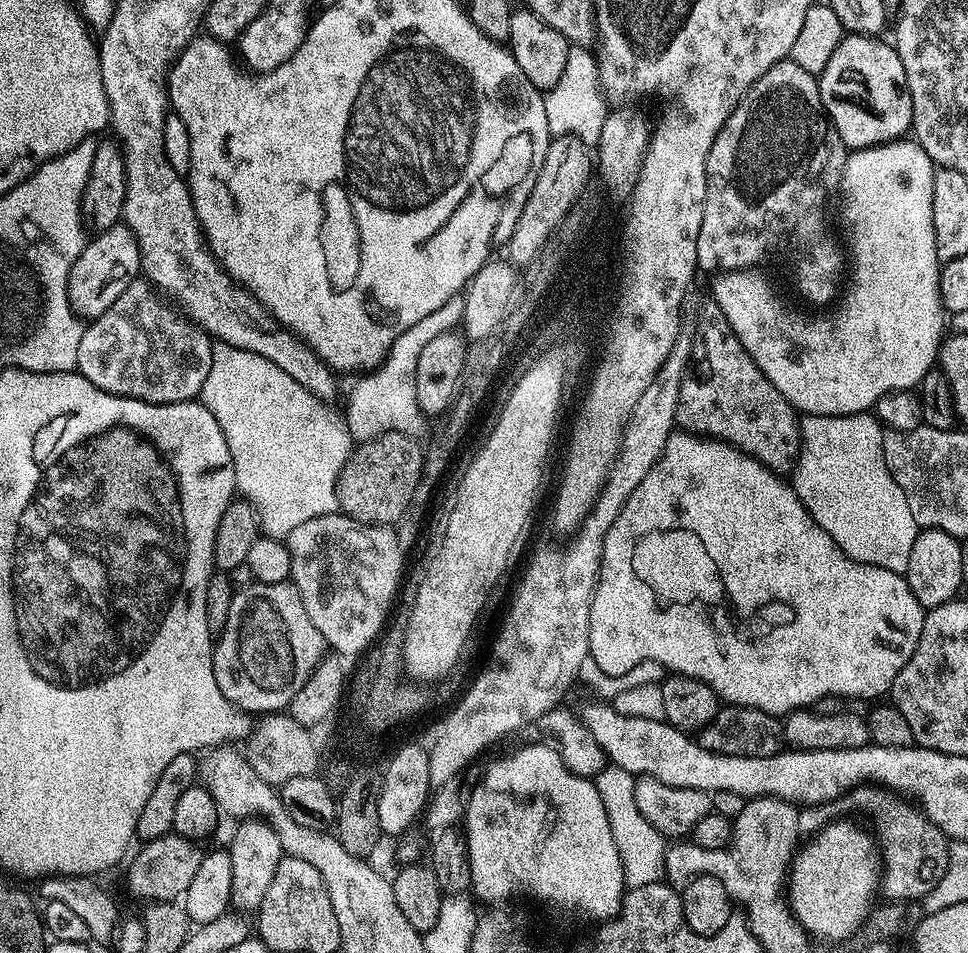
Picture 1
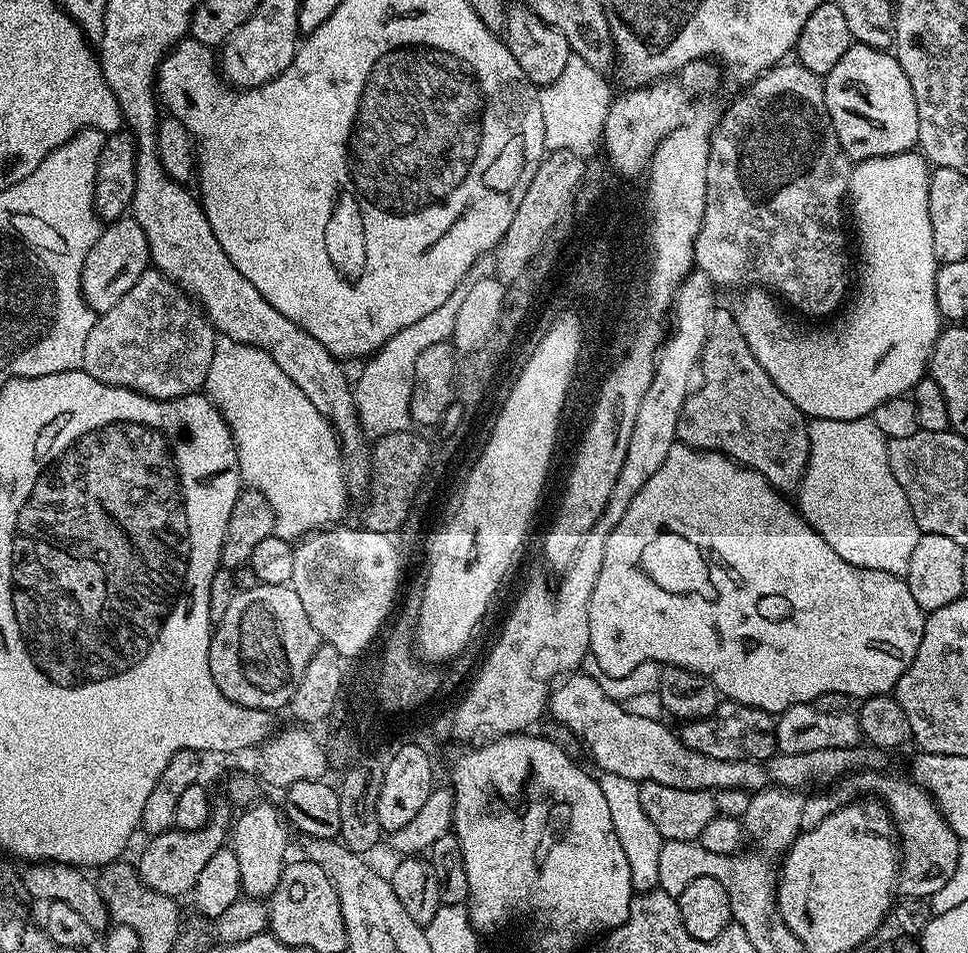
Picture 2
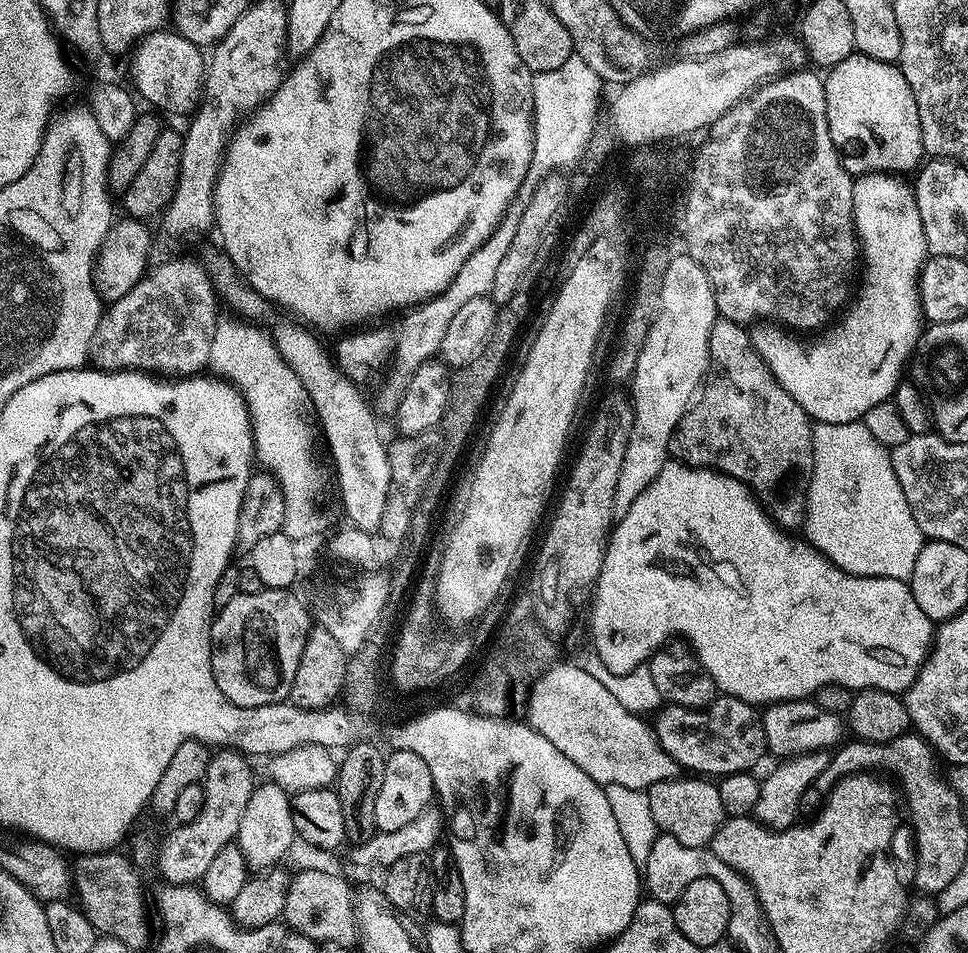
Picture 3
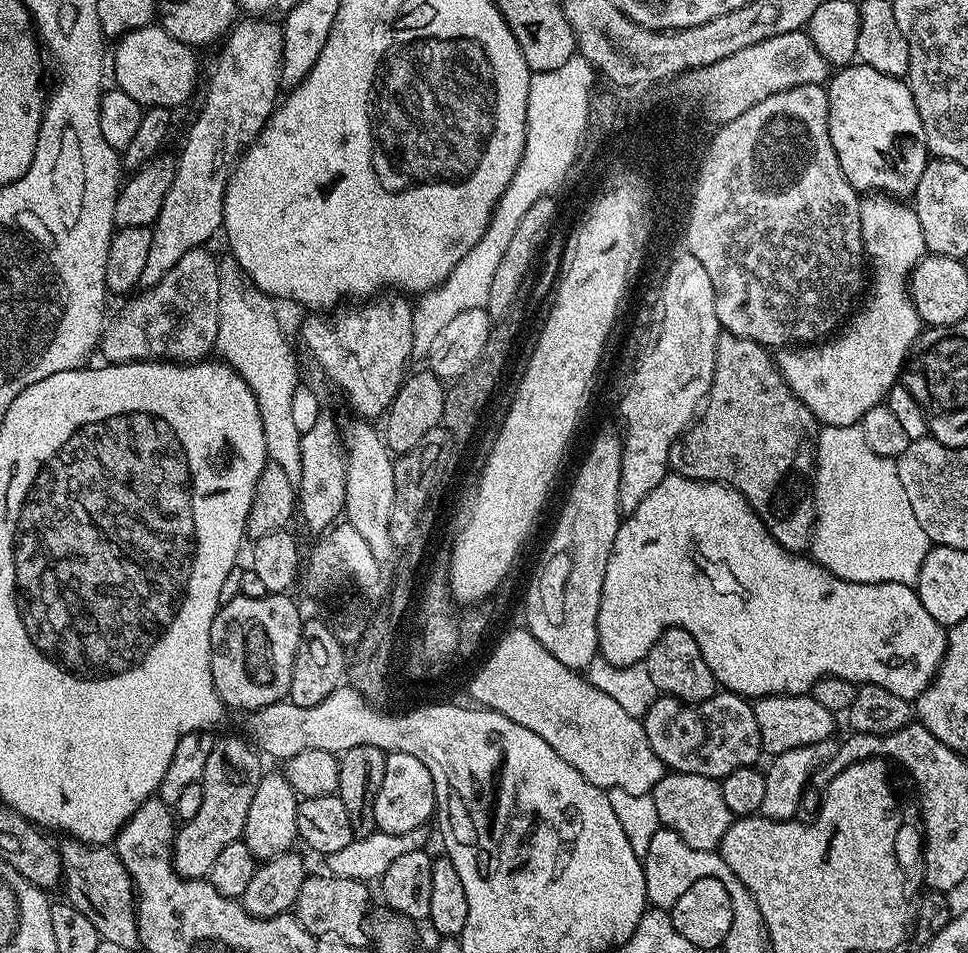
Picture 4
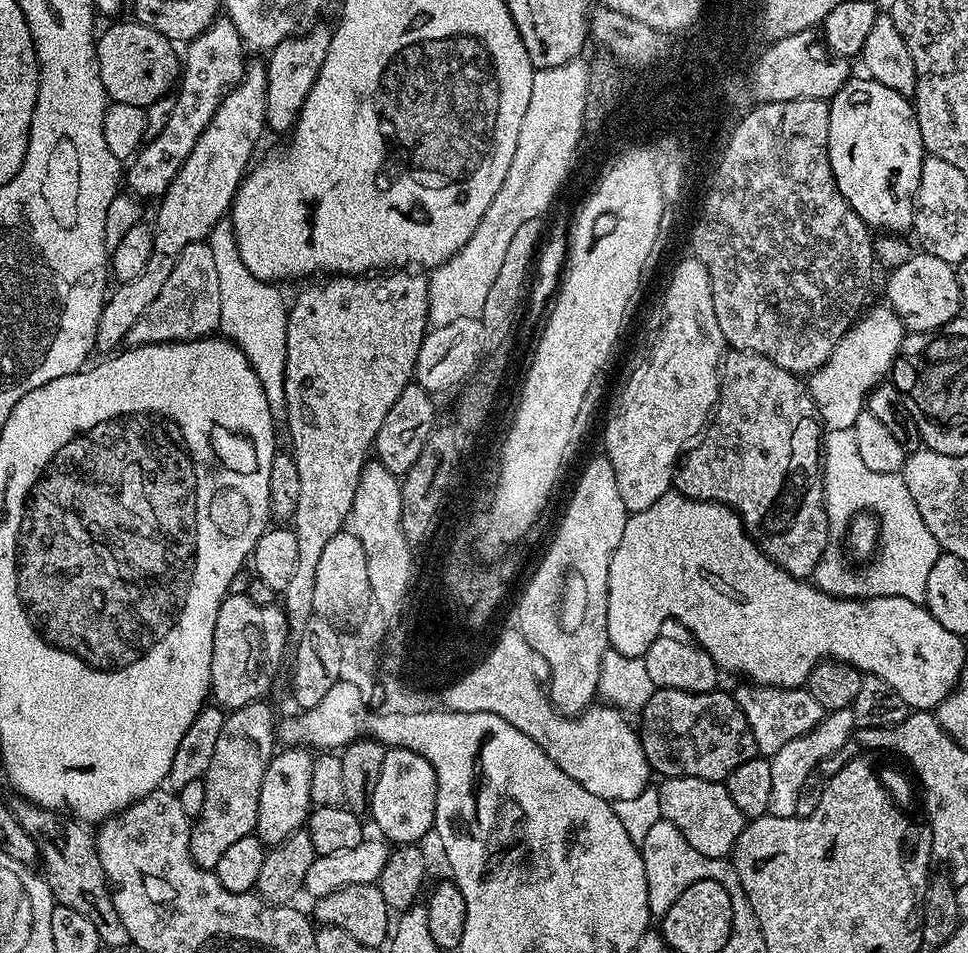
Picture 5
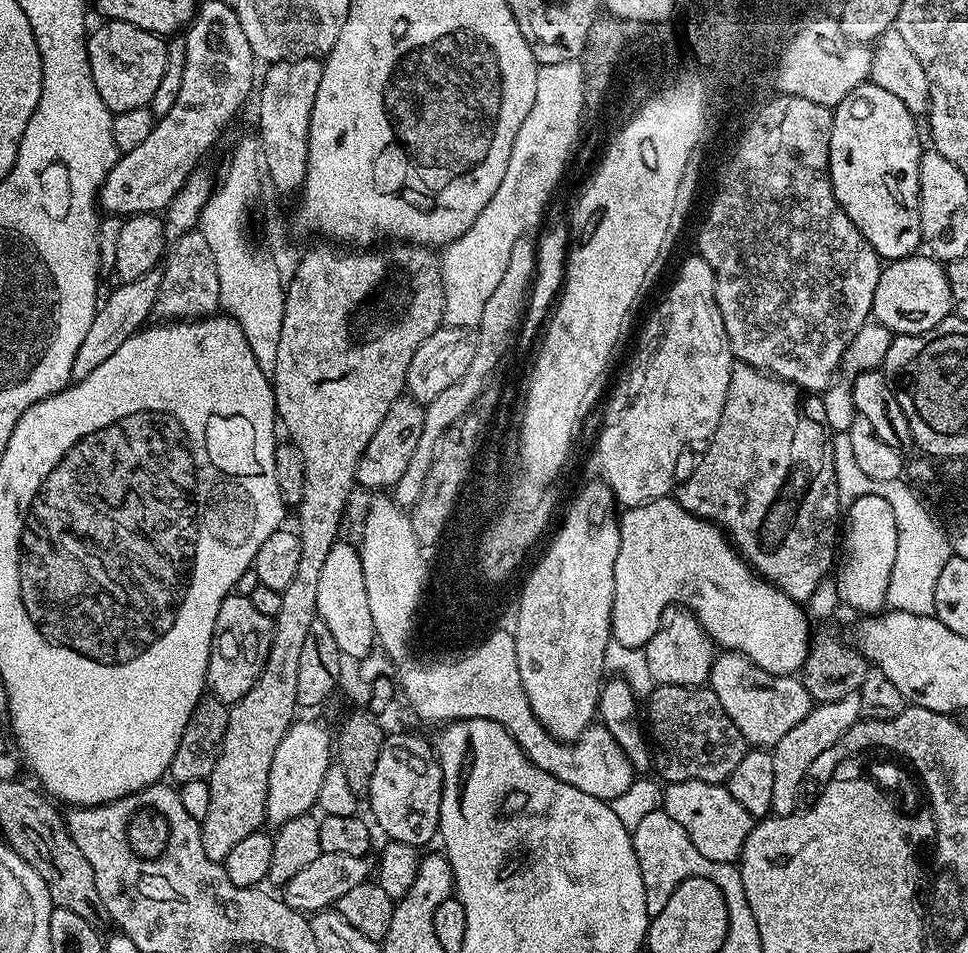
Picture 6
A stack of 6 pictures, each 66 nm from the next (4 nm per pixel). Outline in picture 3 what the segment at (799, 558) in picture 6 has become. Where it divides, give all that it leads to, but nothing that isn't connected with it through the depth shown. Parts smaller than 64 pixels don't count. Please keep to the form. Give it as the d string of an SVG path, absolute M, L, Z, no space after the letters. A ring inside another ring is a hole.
M717 319L710 330L708 358L711 367L703 381L702 394L695 397L688 411L680 417L680 427L674 437L675 455L694 468L715 468L717 472L725 472L727 476L741 480L756 493L777 524L786 530L799 529L804 523L808 487L814 470L812 417L798 406L798 402L794 402L794 398L790 398L790 394L786 394L786 390L782 390L778 378L770 374L770 366L766 366L758 350L754 350L745 325Z

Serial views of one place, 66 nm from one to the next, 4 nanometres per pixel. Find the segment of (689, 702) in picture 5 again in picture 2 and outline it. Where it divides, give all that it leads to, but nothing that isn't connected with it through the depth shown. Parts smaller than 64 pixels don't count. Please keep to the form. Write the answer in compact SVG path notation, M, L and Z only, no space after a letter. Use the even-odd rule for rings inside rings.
M721 699L719 706L701 720L689 720L679 729L678 738L690 750L707 758L735 760L766 761L777 754L776 716L766 710L758 710L754 706L746 706L742 702Z

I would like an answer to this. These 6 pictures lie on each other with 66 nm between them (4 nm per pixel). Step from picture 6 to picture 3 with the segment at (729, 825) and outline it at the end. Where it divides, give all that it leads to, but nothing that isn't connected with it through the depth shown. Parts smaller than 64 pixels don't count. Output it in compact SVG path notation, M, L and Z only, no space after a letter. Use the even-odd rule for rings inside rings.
M688 778L692 780L663 780L654 782L647 788L650 811L654 814L657 829L670 838L678 838L682 846L708 848L718 826L726 819L722 810L722 798L716 784L708 778Z

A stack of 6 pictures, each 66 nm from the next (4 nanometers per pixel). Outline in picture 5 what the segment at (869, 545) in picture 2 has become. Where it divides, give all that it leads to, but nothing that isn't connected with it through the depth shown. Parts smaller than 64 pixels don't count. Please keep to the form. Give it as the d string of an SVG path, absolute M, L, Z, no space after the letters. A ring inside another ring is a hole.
M828 428L822 436L822 463L824 465L824 509L828 515L828 535L836 538L847 533L848 526L860 513L873 513L879 521L878 551L865 568L855 572L848 568L842 553L836 546L829 546L818 562L814 583L831 596L845 598L867 598L869 596L901 596L910 602L924 604L926 581L934 562L942 555L942 549L922 522L910 490L906 490L900 472L870 470L858 454L858 438L855 428L834 430ZM876 560L876 561L875 561ZM872 563L873 564L870 564Z

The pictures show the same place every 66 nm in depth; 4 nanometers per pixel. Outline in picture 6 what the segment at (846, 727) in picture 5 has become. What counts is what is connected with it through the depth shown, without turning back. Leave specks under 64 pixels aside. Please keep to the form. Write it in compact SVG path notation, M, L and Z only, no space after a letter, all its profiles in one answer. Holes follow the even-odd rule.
M857 695L842 698L838 702L816 704L810 710L810 714L806 714L806 718L802 718L802 722L798 722L798 726L794 726L794 730L789 730L782 737L782 742L775 744L771 749L774 758L772 812L775 815L791 816L801 807L800 787L808 780L808 771L810 765L814 763L814 758L818 758L818 754L822 754L830 746L834 746L834 742L838 742L838 738L842 738L842 734L846 734L846 730L850 730L850 726L854 726L859 719L861 719L861 714Z

